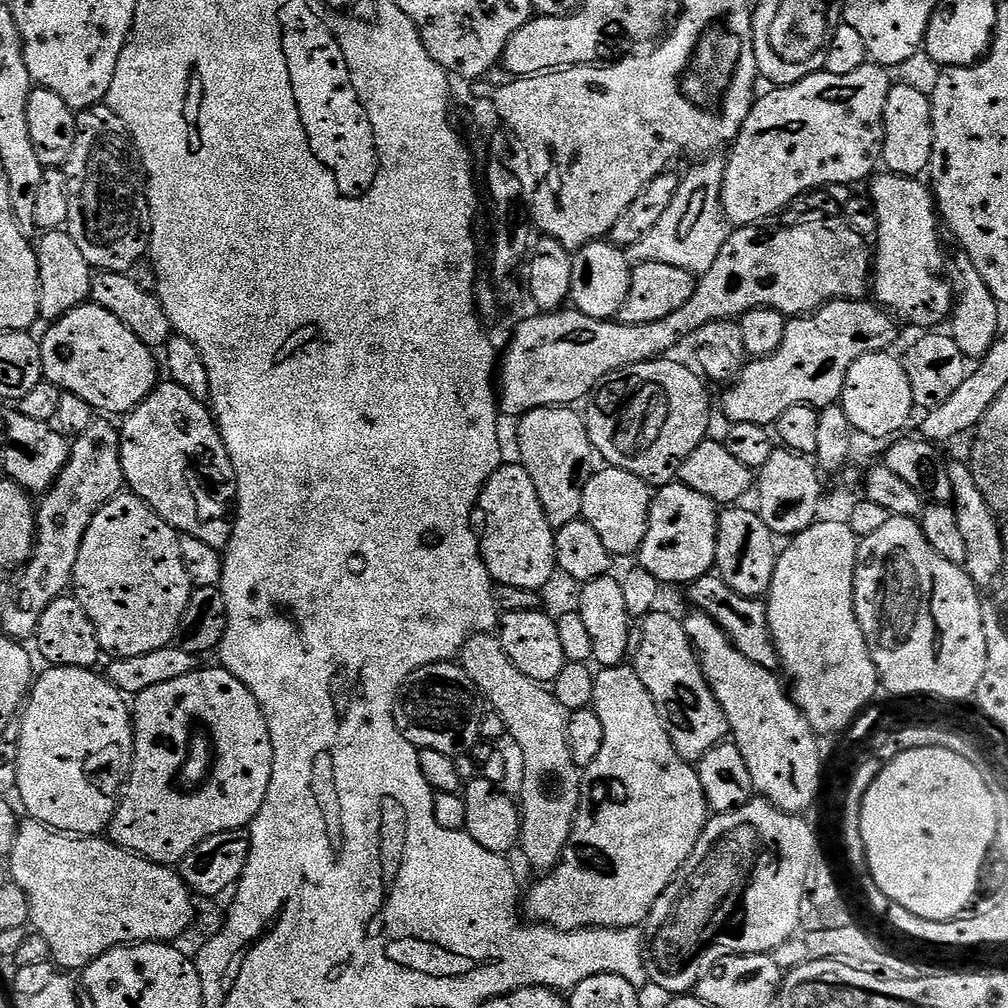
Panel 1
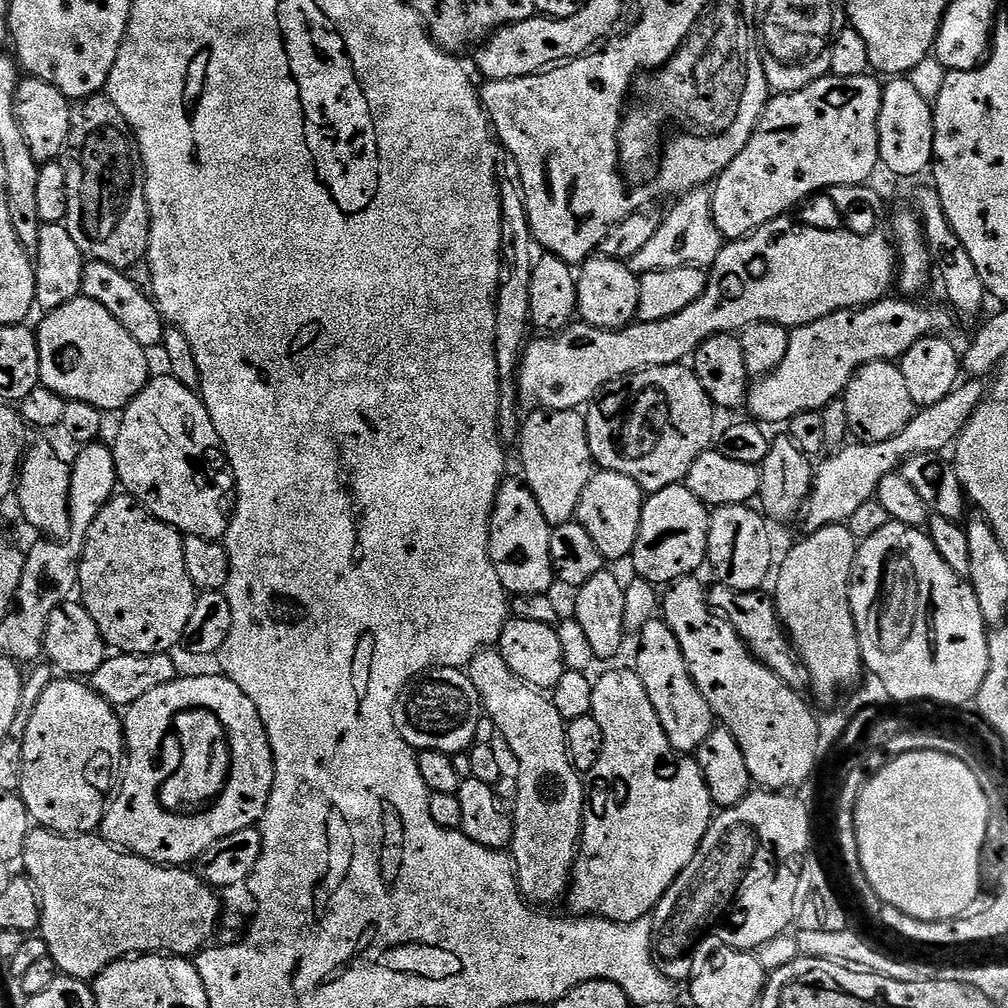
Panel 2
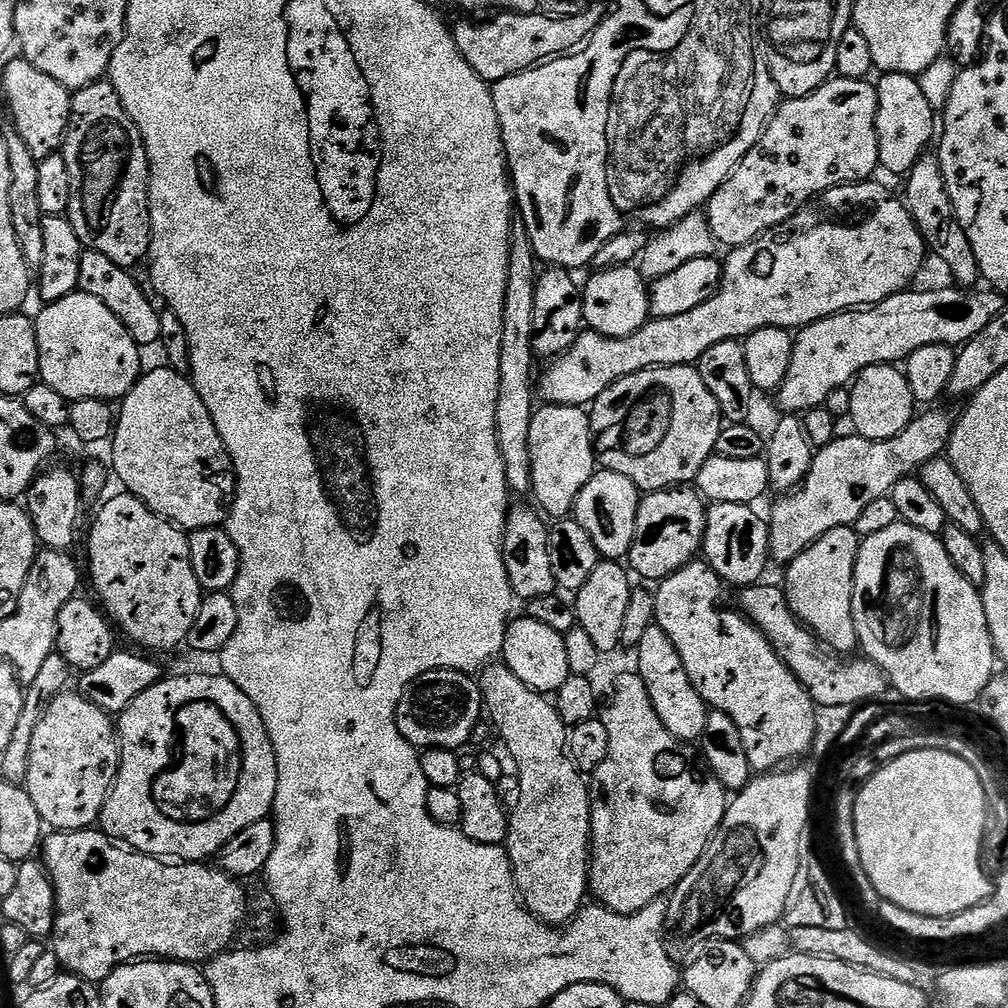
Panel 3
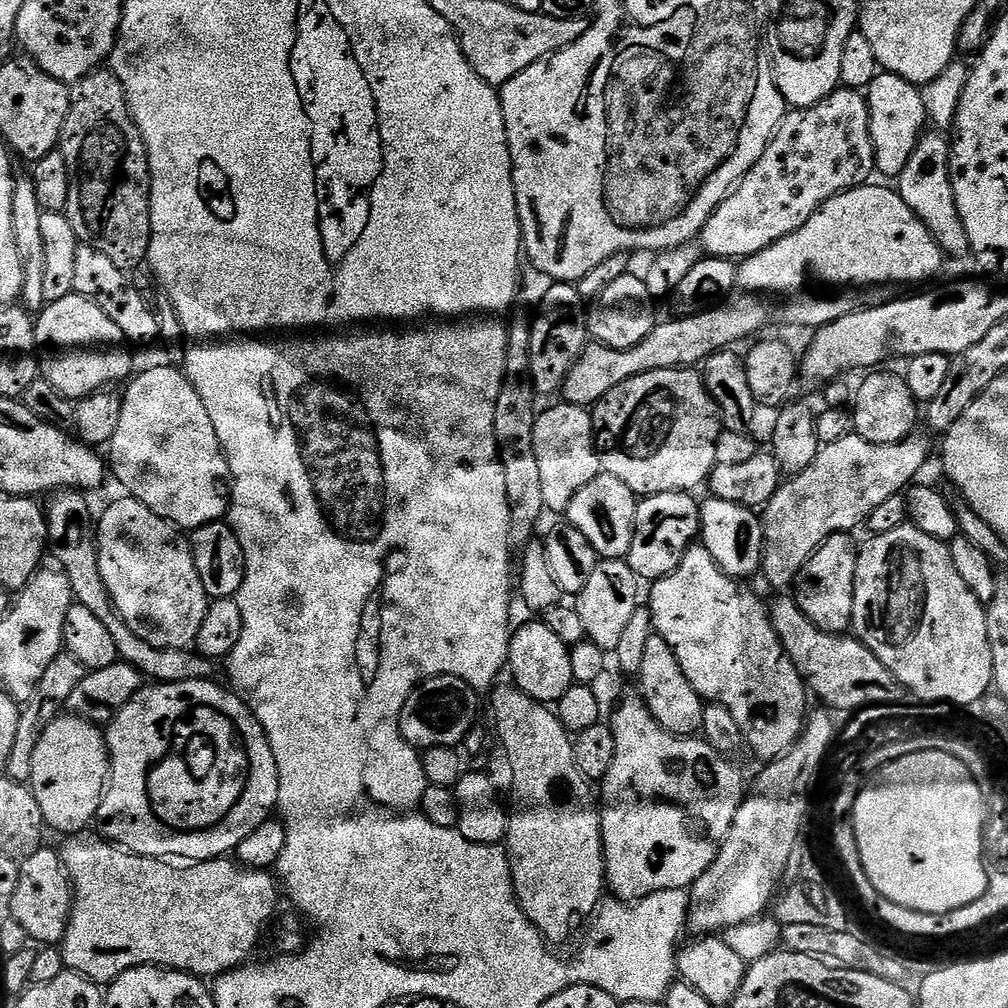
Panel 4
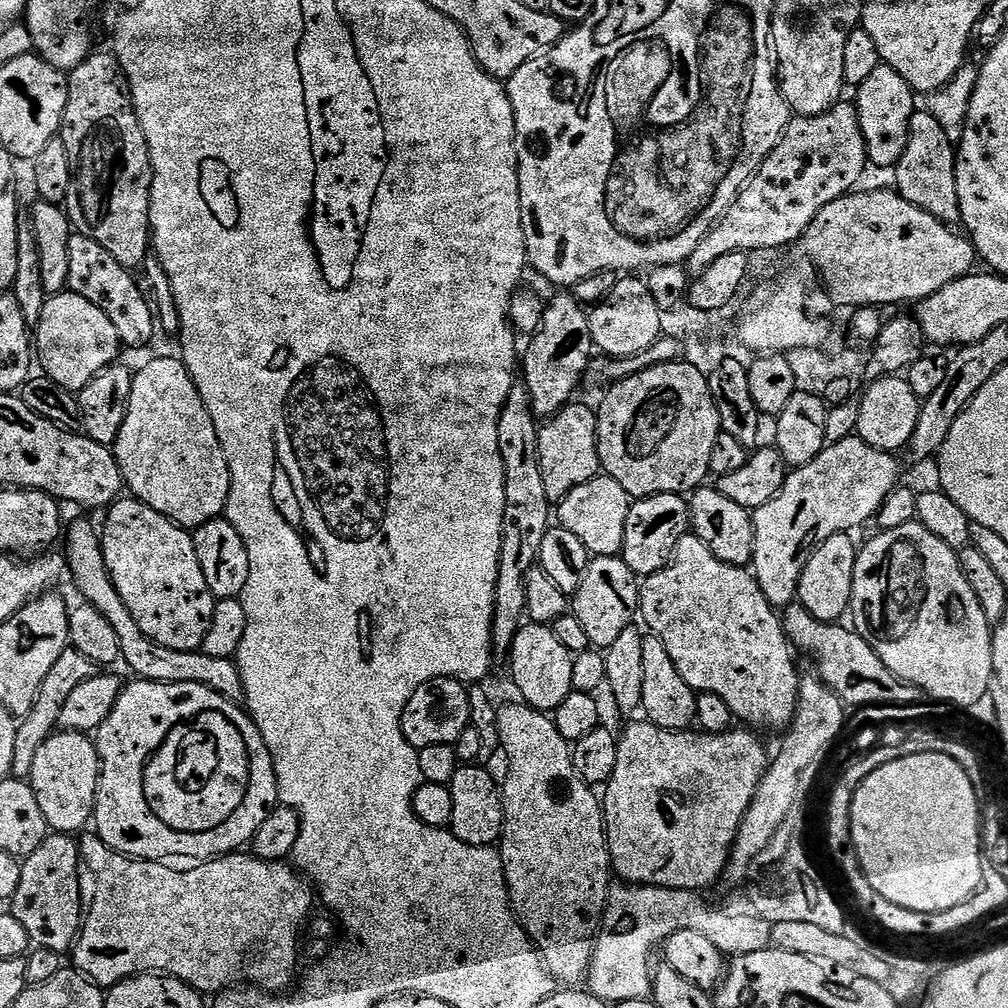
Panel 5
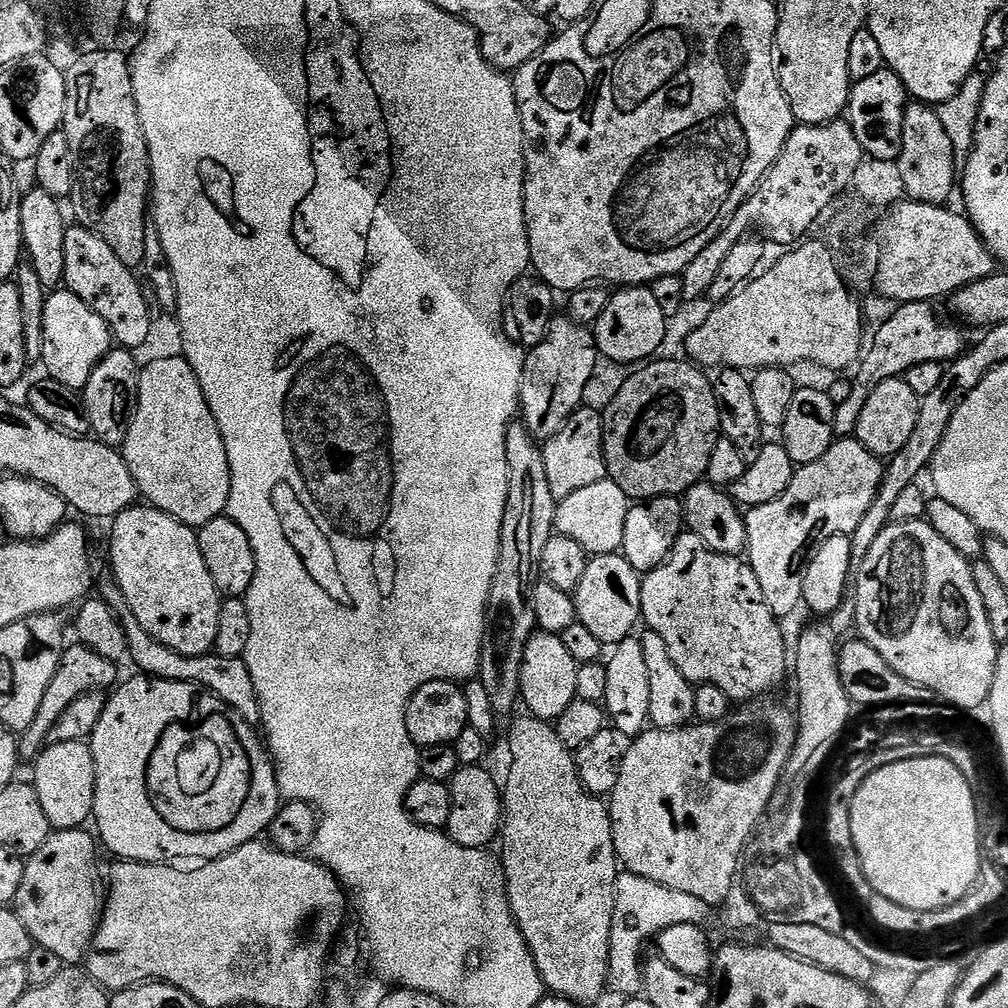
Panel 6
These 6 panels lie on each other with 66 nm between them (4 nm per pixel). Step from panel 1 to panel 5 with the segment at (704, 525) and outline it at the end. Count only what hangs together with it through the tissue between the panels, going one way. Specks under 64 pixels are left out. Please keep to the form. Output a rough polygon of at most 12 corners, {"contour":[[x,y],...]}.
{"contour":[[675,492],[629,507],[622,559],[637,577],[665,568],[690,532]]}

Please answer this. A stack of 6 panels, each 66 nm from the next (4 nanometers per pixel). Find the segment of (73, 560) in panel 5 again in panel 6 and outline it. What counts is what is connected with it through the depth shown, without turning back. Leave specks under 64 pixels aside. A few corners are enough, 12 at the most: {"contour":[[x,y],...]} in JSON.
{"contour":[[114,582],[98,588],[126,630],[128,656],[154,680],[198,684],[247,724],[260,699],[243,659],[187,656],[134,618]]}

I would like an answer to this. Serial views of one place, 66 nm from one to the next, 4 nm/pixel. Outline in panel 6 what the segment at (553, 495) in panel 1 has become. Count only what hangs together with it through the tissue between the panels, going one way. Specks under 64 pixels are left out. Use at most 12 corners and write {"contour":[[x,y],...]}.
{"contour":[[582,406],[543,441],[556,501],[608,476],[604,418]]}

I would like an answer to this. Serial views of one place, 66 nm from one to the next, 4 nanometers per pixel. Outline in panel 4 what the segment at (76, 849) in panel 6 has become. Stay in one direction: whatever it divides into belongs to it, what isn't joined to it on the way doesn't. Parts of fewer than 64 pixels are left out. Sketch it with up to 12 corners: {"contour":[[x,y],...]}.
{"contour":[[60,853],[19,861],[11,919],[29,941],[56,946],[72,887]]}

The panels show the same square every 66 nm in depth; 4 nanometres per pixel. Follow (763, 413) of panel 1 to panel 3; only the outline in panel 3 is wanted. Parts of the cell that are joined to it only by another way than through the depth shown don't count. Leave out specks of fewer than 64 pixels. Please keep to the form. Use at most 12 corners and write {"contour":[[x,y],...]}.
{"contour":[[905,290],[799,329],[783,411],[827,405],[875,364],[963,346],[995,290]]}

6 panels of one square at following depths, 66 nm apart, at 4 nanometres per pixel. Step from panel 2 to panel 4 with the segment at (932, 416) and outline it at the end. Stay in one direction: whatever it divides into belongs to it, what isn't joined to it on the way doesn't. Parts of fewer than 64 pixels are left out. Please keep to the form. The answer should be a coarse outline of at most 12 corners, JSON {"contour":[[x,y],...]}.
{"contour":[[855,434],[821,447],[762,508],[762,576],[804,563],[901,495],[932,444]]}

